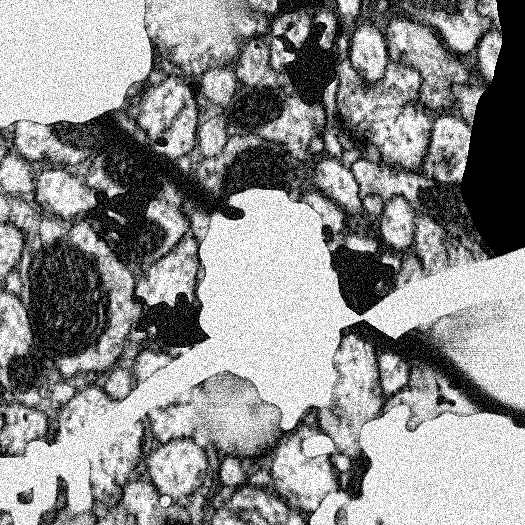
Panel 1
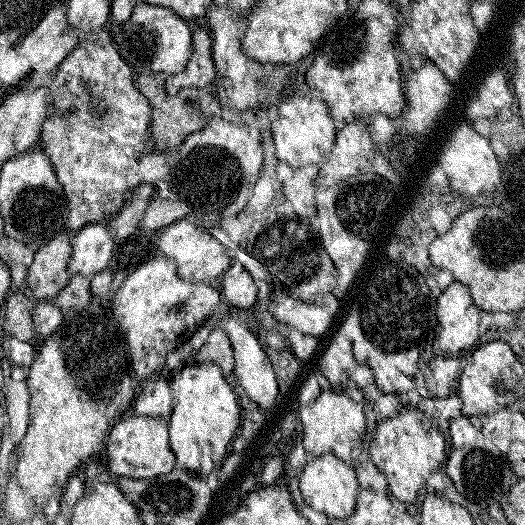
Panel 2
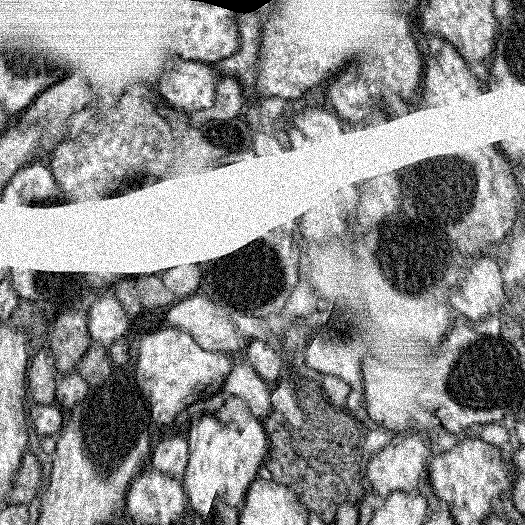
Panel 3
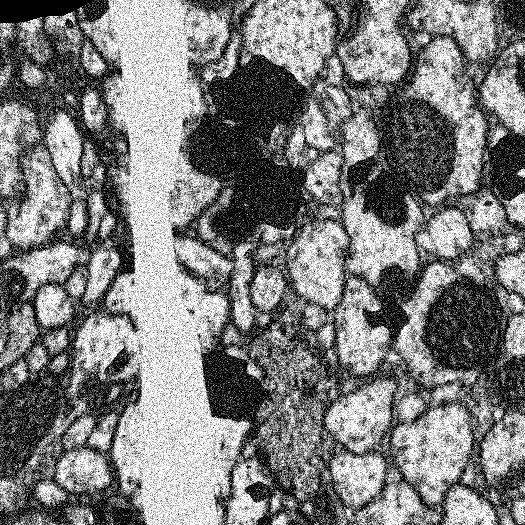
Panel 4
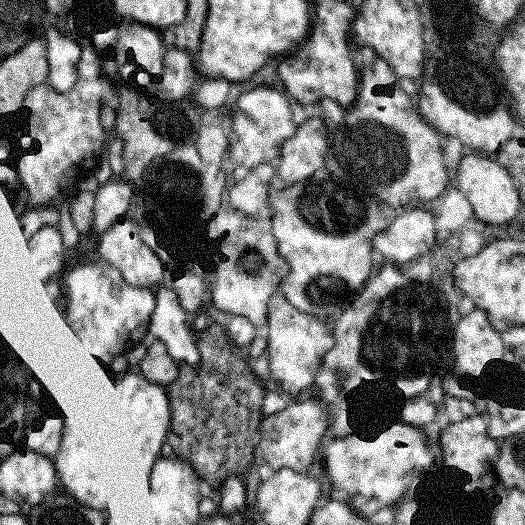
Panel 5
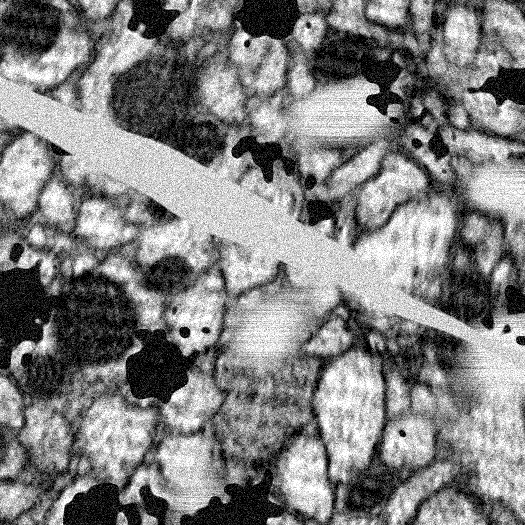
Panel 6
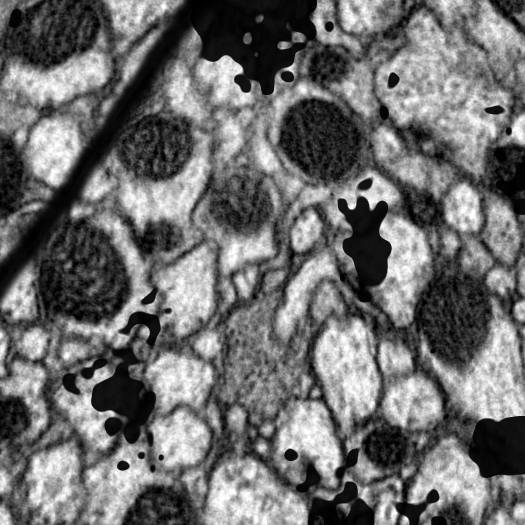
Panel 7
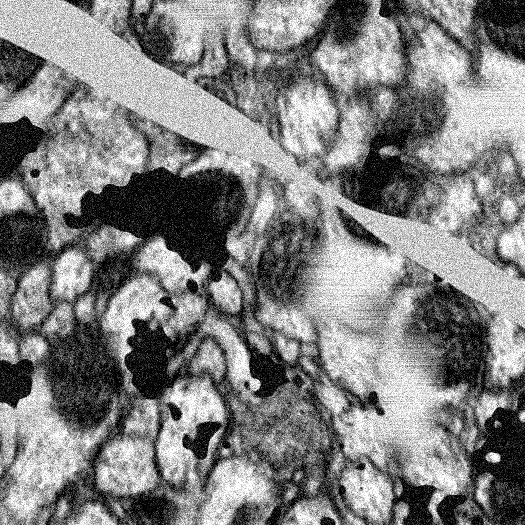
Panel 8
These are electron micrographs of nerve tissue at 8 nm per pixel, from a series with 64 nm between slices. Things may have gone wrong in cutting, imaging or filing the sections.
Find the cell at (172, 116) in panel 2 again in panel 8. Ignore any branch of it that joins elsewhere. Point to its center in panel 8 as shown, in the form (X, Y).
(171, 150)

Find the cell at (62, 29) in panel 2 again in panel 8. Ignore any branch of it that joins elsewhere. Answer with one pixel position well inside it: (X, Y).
(45, 93)

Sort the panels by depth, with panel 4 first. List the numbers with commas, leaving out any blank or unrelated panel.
4, 6, 1, 5, 3, 7, 8, 2

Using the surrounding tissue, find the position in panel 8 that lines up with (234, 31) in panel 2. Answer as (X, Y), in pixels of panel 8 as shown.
(244, 20)

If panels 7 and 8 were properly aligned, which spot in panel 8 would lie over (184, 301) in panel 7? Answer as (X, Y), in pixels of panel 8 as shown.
(350, 363)

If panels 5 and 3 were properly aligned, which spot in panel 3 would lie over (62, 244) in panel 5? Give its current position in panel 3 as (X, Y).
(123, 315)

